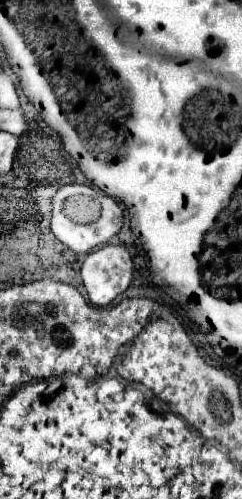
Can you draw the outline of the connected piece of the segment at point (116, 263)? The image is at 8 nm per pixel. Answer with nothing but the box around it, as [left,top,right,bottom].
[80,245,134,307]

